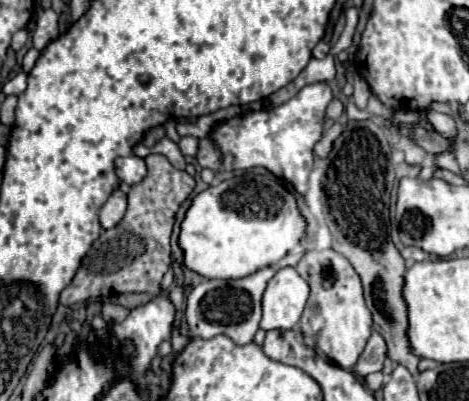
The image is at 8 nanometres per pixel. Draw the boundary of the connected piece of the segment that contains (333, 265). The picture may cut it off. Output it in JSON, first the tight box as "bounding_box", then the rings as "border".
{"bounding_box":[295,250,371,370],"border":[[[309,250],[299,260],[295,270],[301,274],[301,278],[307,280],[313,292],[313,312],[303,312],[301,318],[301,330],[305,336],[311,336],[319,350],[337,366],[351,370],[369,336],[371,336],[371,312],[365,306],[363,300],[363,288],[361,278],[355,272],[355,268],[349,264],[345,256],[341,256],[335,250]]]}

